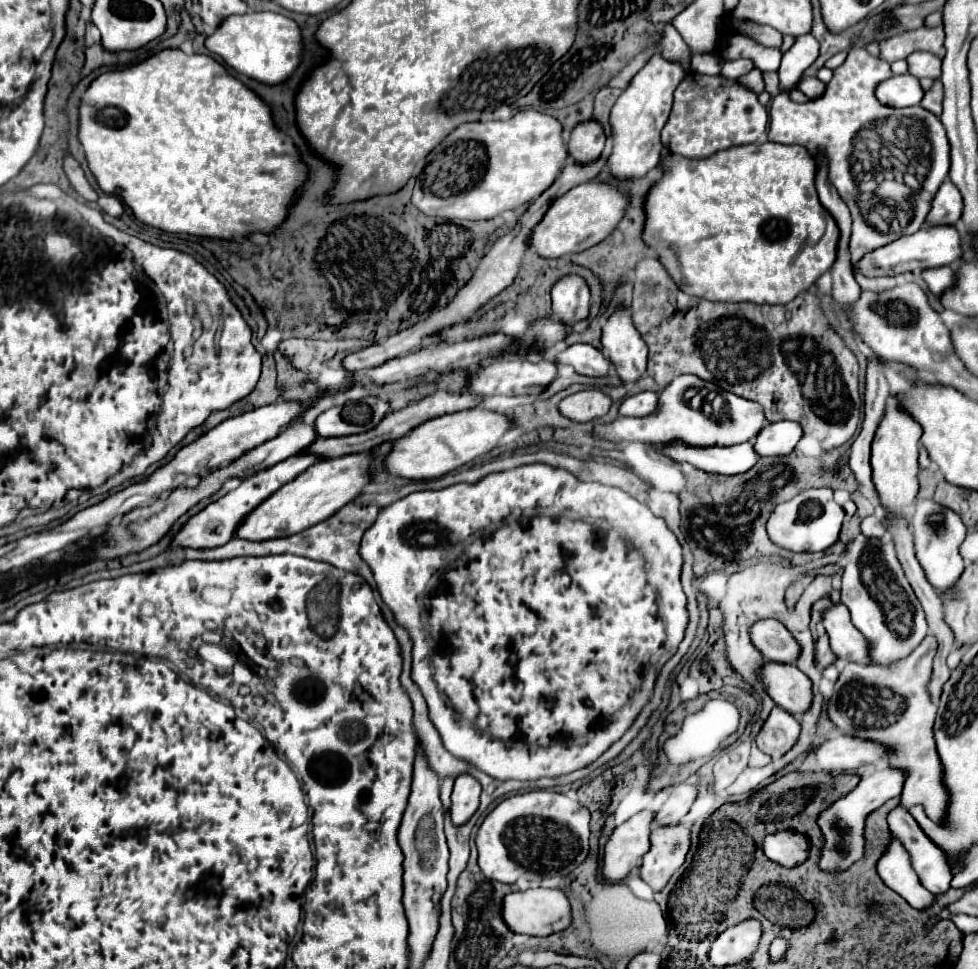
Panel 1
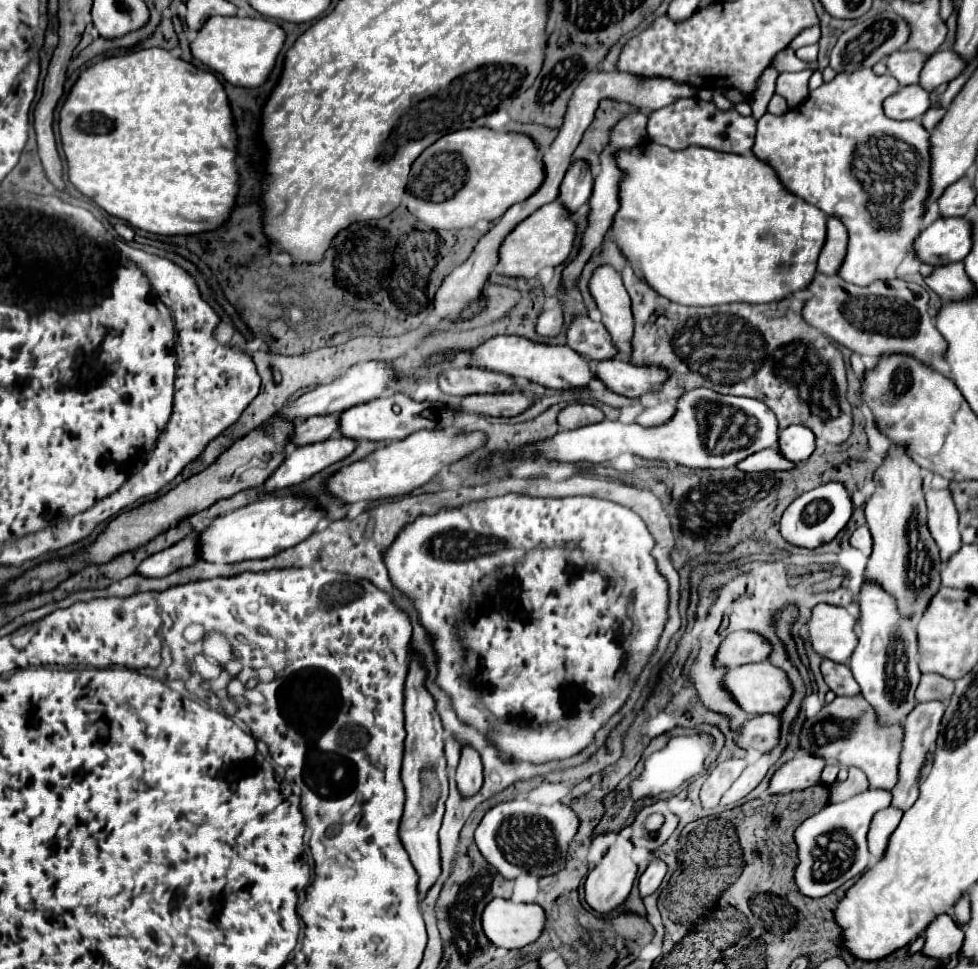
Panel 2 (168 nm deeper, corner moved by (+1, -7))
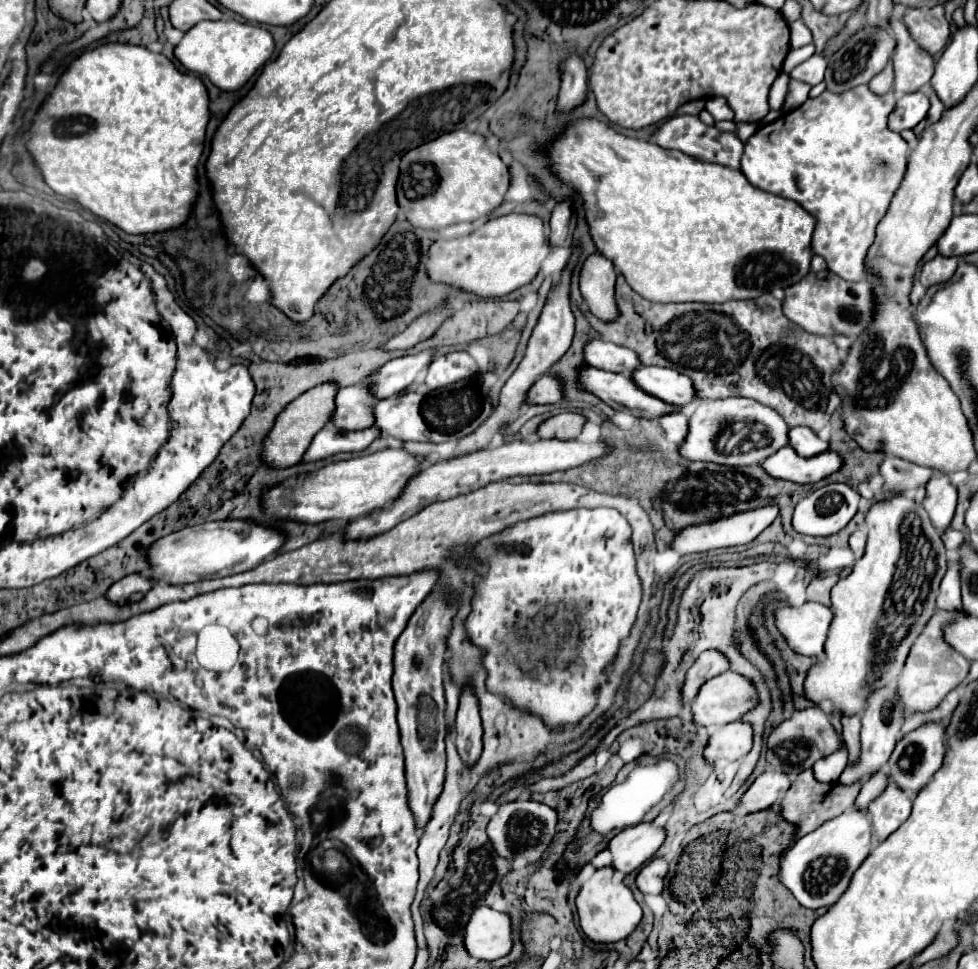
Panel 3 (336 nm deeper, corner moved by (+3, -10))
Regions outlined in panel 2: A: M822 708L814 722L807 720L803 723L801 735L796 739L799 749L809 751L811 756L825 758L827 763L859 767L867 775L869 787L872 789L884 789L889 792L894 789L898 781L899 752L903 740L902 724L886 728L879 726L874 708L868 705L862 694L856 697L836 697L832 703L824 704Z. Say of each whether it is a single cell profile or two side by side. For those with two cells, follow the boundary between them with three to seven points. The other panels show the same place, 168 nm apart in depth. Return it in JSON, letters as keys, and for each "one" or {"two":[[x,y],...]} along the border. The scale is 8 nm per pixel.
{"A":"one"}

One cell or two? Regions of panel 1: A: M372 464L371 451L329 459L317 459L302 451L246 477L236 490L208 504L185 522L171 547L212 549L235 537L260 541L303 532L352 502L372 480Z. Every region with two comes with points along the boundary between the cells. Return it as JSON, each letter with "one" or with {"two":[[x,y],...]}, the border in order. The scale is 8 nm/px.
{"A":{"two":[[318,461],[312,463],[284,483],[257,505],[239,524],[235,530],[235,536]]}}

